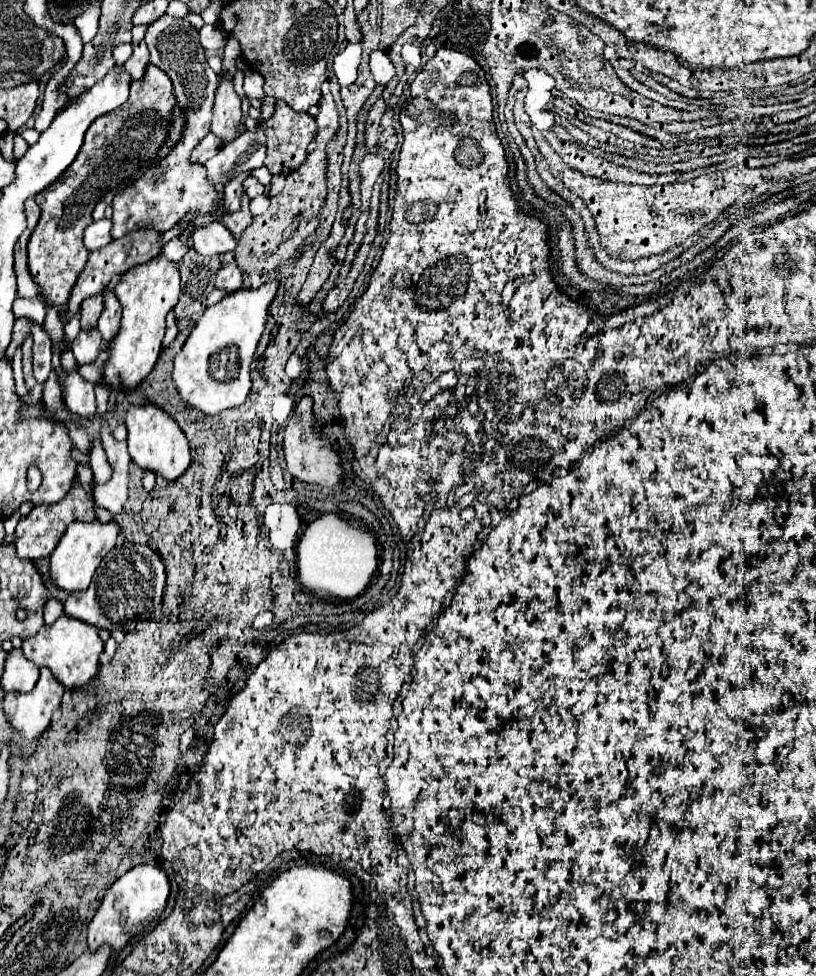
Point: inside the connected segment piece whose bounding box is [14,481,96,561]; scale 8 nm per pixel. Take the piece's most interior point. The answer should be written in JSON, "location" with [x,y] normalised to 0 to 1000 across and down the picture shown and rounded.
{"location":[45,547]}

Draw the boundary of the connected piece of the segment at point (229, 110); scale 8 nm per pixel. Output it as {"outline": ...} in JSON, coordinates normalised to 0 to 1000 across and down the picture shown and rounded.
{"outline":[[[272,83],[265,91],[262,103],[262,122],[260,122],[260,136],[272,142],[272,147],[284,147],[287,140],[294,138],[294,99],[289,97],[284,85]]]}

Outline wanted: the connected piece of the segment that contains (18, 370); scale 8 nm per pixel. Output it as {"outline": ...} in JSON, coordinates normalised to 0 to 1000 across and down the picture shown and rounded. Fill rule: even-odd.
{"outline":[[[25,358],[20,360],[15,368],[16,384],[18,388],[20,402],[25,406],[31,406],[36,403],[36,399],[31,397],[31,390],[27,380],[27,362]]]}

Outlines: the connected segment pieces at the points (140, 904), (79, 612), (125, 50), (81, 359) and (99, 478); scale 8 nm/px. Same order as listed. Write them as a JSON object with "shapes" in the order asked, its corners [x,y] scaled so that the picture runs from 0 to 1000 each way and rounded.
{"shapes":[[[[167,886],[157,890],[130,913],[115,942],[108,948],[108,974],[115,976],[125,968],[135,968],[140,976],[147,976],[162,964],[172,948],[184,946],[199,938],[206,917],[208,917],[206,897],[194,886]]],[[[145,556],[140,560],[140,565],[130,567],[130,571],[125,573],[125,577],[120,579],[120,585],[115,587],[115,593],[110,597],[110,601],[105,606],[91,606],[83,610],[81,618],[78,618],[78,628],[105,636],[115,642],[123,644],[132,644],[132,647],[164,647],[164,642],[172,636],[181,636],[184,630],[189,628],[189,624],[196,624],[199,618],[199,608],[203,601],[203,583],[201,577],[196,575],[196,569],[184,563],[181,558],[169,558],[169,556]]],[[[150,44],[150,46],[142,46],[137,50],[137,58],[140,58],[142,65],[154,65],[159,60],[159,56],[162,56],[162,46],[159,44]]],[[[118,335],[100,337],[98,343],[93,345],[93,349],[88,351],[88,360],[91,360],[91,366],[93,366],[96,374],[115,372],[120,362],[125,360],[125,343],[123,343],[123,339]]],[[[121,450],[115,451],[110,463],[110,478],[119,496],[129,496],[137,488],[138,481],[135,477],[130,464]]]]}

